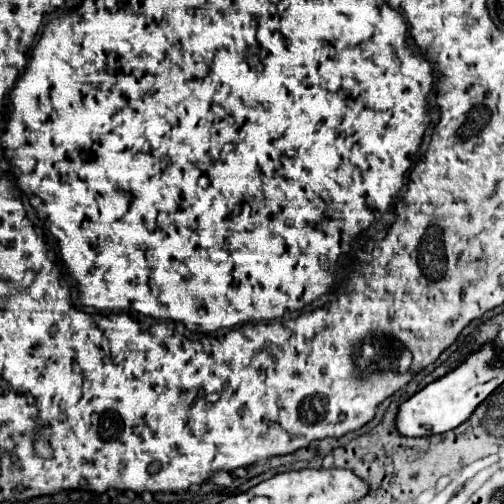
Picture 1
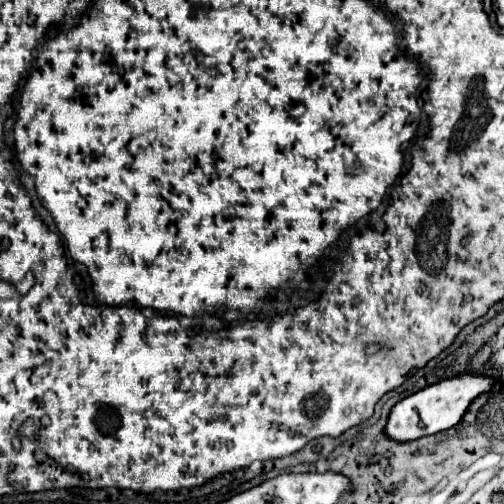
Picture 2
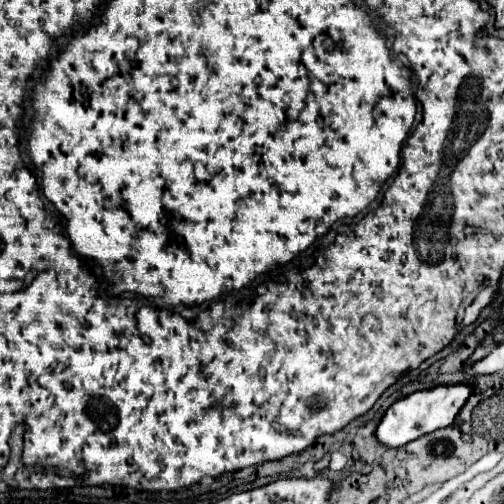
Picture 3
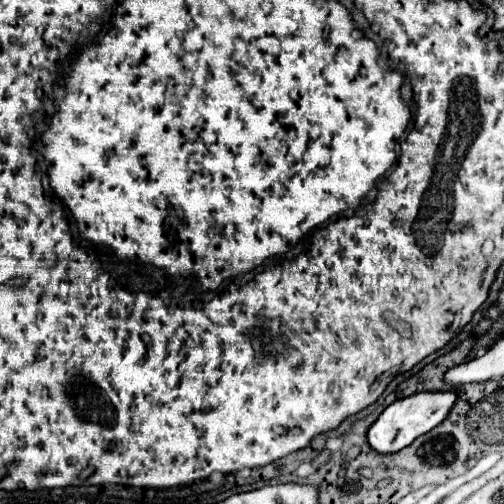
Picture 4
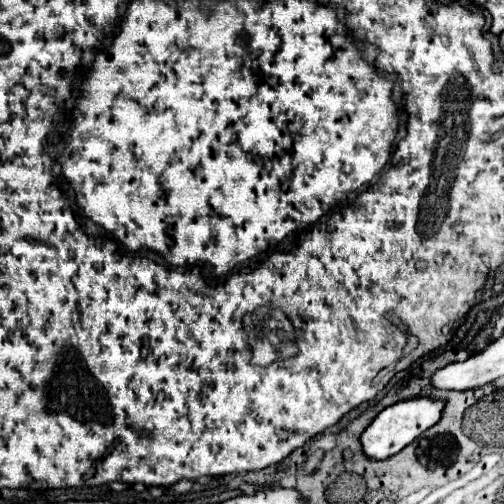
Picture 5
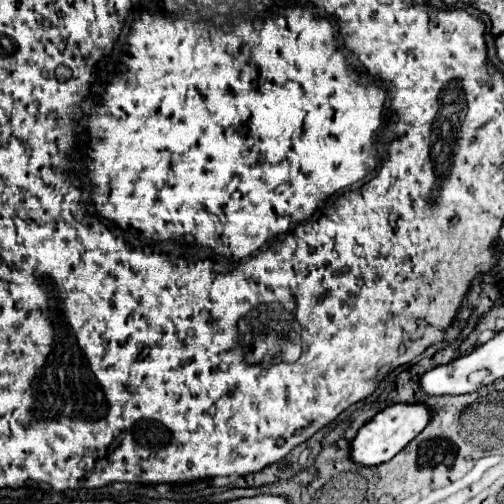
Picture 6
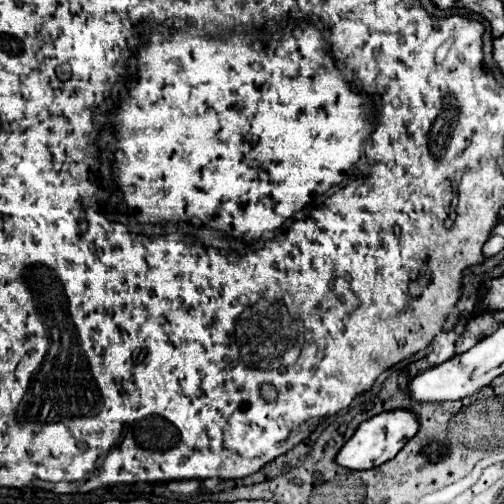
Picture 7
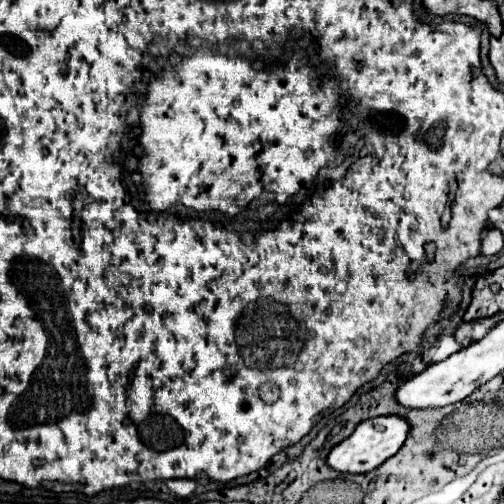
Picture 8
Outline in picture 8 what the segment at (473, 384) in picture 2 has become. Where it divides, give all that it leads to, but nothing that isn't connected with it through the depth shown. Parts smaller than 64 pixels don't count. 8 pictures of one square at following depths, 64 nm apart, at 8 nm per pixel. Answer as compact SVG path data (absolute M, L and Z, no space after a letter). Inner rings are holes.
M378 416L372 418L368 422L362 422L356 426L356 430L352 432L352 436L348 436L346 440L342 440L340 444L336 444L328 458L326 458L326 466L342 472L342 474L364 474L370 472L374 468L378 468L386 458L394 456L400 446L404 444L406 436L408 436L408 422L400 416Z

